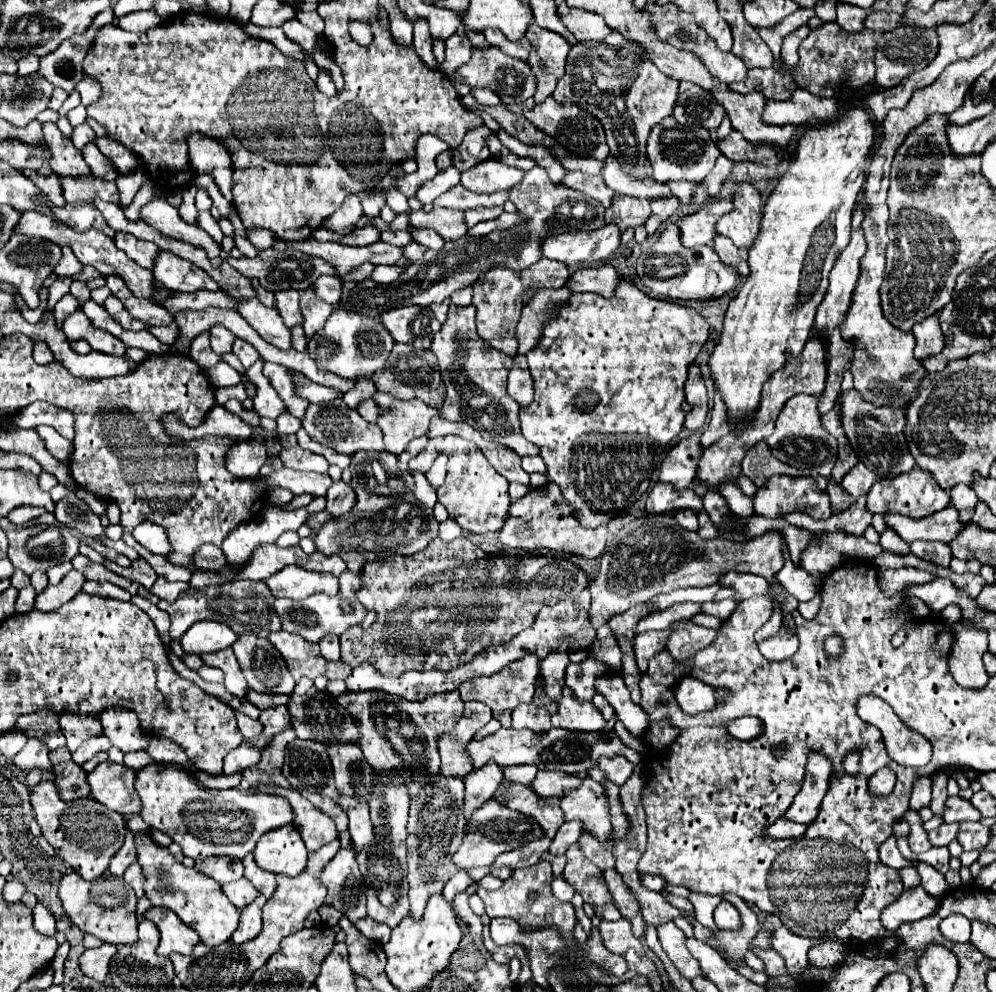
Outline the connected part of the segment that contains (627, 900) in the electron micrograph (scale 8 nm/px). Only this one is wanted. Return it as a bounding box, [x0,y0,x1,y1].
[604,869,646,937]

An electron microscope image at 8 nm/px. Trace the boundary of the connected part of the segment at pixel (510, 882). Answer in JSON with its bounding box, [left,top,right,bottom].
[478,861,578,953]

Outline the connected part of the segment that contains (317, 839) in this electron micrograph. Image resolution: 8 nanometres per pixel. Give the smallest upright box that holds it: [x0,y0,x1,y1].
[260,787,338,851]

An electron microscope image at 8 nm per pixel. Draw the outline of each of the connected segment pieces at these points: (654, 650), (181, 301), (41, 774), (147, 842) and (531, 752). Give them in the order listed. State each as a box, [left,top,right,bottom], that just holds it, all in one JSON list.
[[634,627,672,673],[160,291,238,315],[26,769,54,791],[134,833,238,947],[468,727,638,773]]

